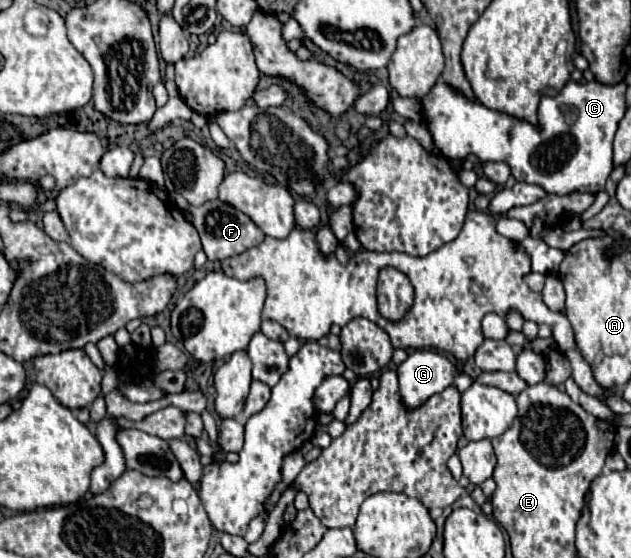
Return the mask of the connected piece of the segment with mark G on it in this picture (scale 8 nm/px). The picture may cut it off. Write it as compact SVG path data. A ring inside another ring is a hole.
M414 351L398 367L400 399L406 411L424 405L454 381L454 363L438 351Z

